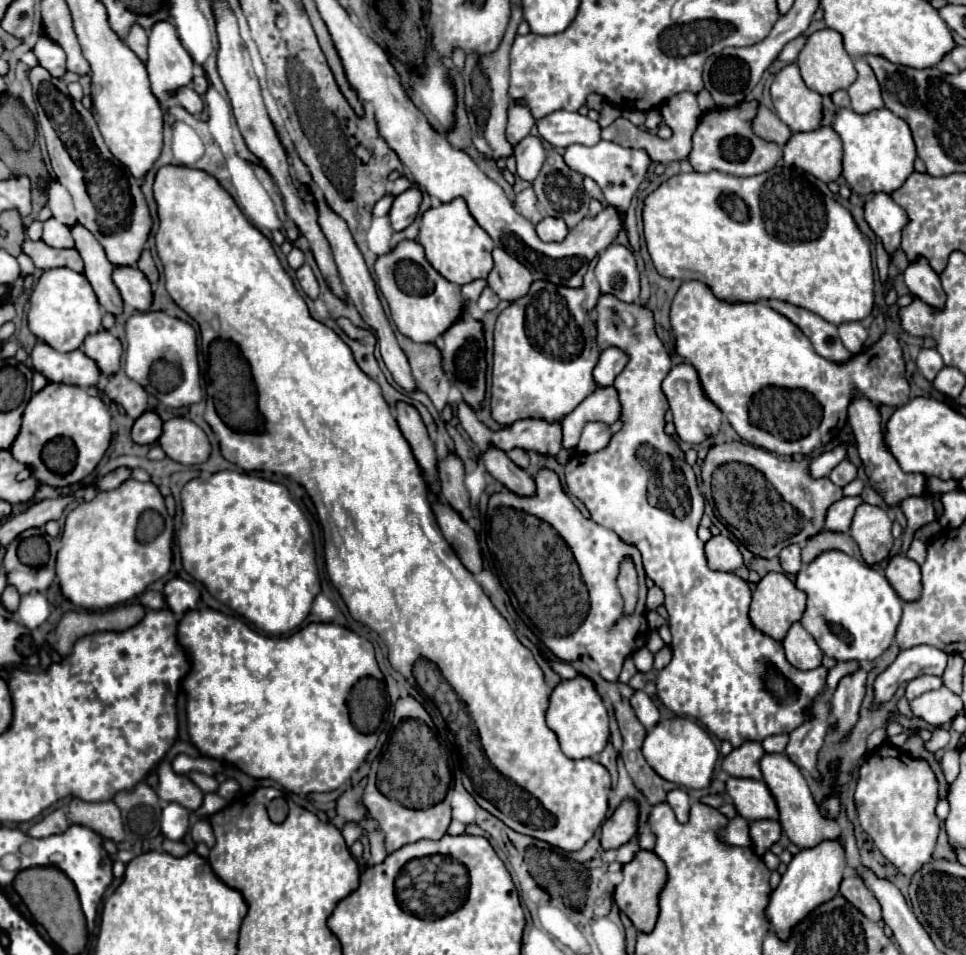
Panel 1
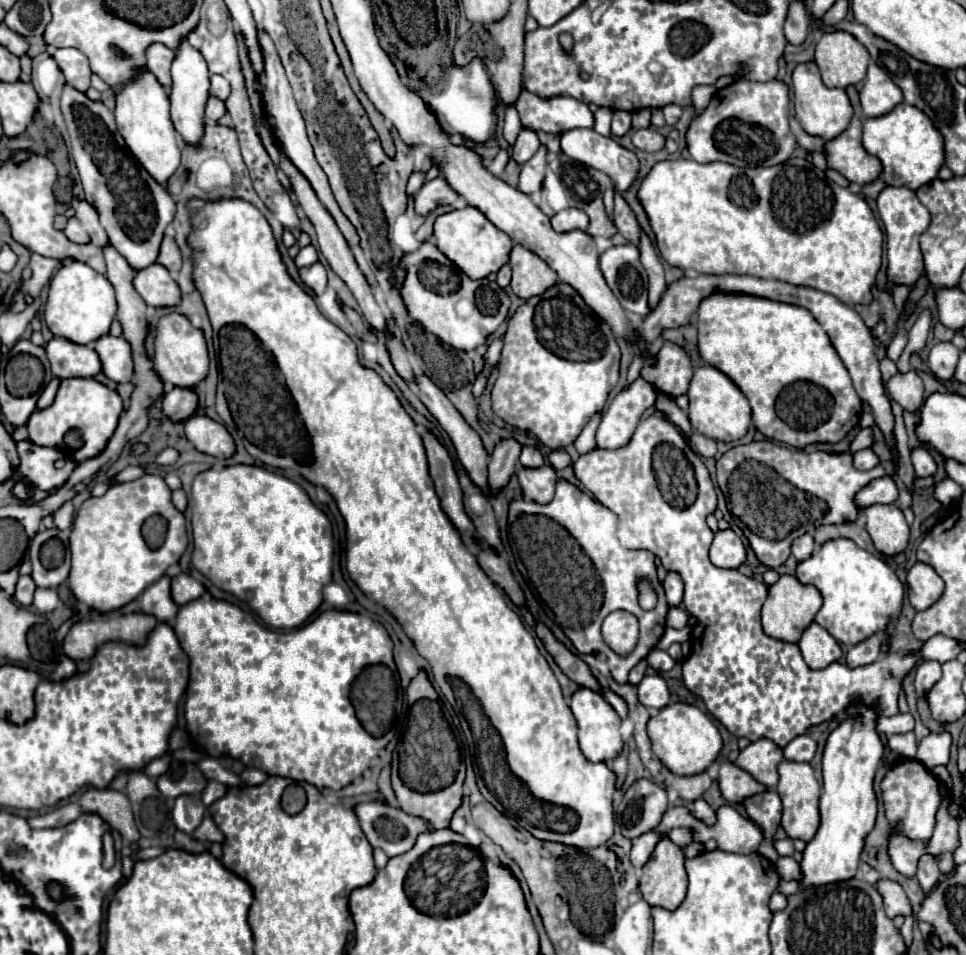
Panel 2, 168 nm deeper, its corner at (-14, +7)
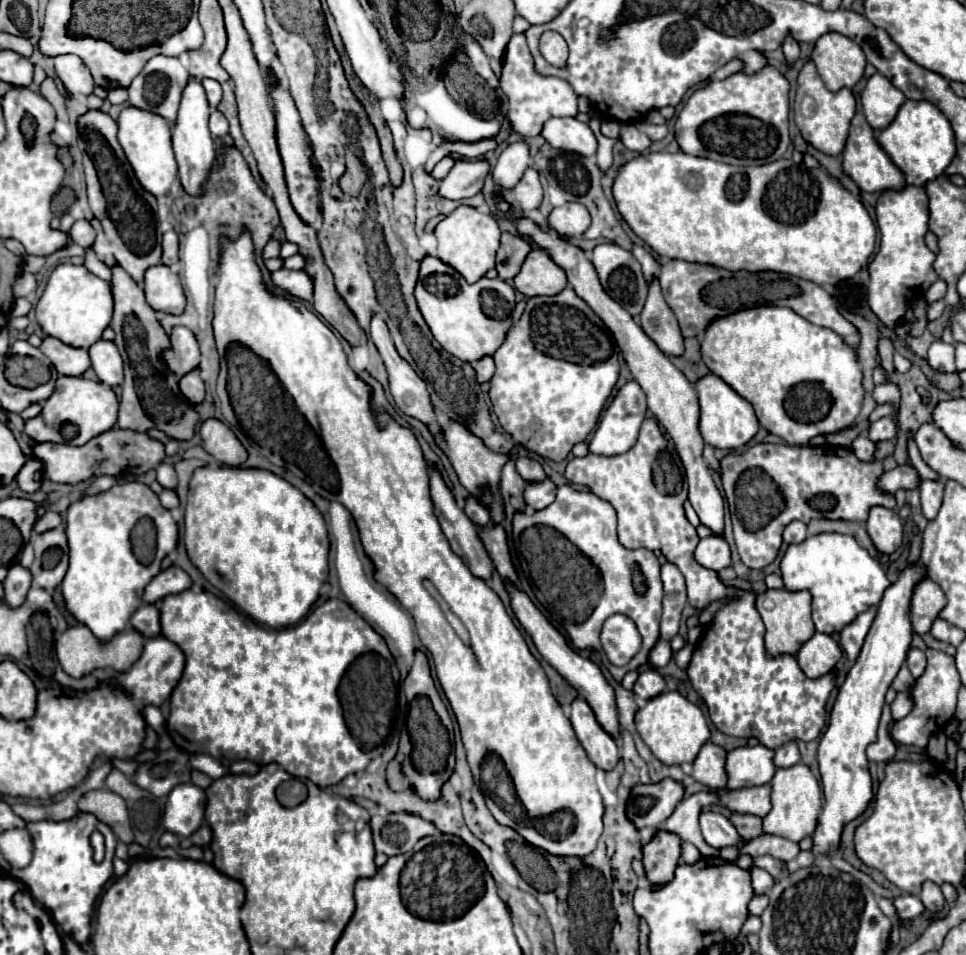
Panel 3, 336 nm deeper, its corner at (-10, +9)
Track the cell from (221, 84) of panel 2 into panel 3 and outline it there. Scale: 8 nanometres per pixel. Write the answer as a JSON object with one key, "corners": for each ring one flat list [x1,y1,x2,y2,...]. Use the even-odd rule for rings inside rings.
{"corners":[[202,79,202,85,206,89,210,109,216,109,218,103,222,101,222,85,218,81,214,81,214,79]]}

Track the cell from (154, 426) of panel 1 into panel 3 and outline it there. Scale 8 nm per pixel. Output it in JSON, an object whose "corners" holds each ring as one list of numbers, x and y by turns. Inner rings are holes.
{"corners":[[198,369,190,371,188,375,184,375,184,377,180,379,178,387,180,387,180,393,186,397,188,403,198,405,198,403,204,401,204,393,206,393,206,391,204,391,204,383,202,383,202,379,200,379,200,375,198,375]]}

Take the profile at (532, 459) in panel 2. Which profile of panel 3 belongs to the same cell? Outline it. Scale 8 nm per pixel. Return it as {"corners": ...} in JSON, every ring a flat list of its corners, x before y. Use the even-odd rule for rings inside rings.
{"corners":[[530,457,516,459,516,469,524,477,524,481,542,481,546,477,542,465]]}

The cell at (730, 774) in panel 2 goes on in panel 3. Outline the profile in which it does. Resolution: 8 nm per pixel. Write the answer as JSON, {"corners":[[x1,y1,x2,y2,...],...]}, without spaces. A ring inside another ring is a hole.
{"corners":[[706,743,696,761,694,761,694,769,692,769,692,779,708,785,712,789,722,789,728,783,728,775,726,775,726,751,714,743]]}

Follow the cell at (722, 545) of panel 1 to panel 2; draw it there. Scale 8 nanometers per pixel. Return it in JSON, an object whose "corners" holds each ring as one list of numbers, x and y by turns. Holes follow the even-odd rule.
{"corners":[[732,529,716,533,710,547,710,561,722,569,738,569,746,561,746,549]]}

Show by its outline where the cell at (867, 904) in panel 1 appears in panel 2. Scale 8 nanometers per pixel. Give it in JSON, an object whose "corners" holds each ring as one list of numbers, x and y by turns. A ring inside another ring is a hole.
{"corners":[[878,881,878,893,882,895,884,899,884,909,886,909,886,915,890,919,894,919,896,915,912,915,912,905,910,905,910,899,906,897,906,893,902,891,902,887,894,881]]}

